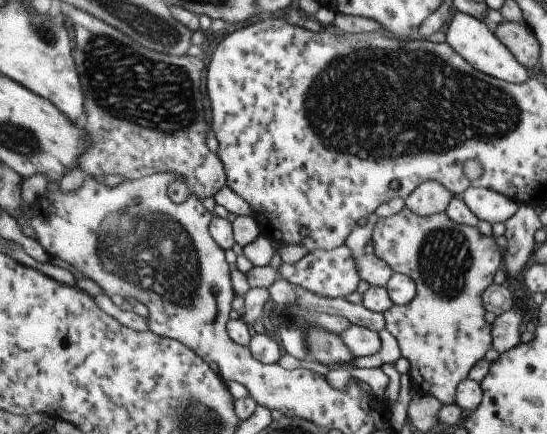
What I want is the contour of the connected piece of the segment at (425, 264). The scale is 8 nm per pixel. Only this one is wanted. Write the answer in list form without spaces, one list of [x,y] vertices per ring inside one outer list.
[[[406,206],[395,214],[379,217],[372,227],[371,240],[373,255],[385,261],[392,272],[409,277],[415,285],[414,297],[407,304],[393,304],[382,314],[385,328],[399,345],[401,357],[408,360],[408,377],[414,379],[416,389],[426,391],[441,404],[451,404],[458,382],[467,377],[471,367],[491,348],[491,331],[484,321],[481,295],[493,283],[496,269],[502,267],[502,250],[491,238],[483,237],[476,226],[453,222],[445,212],[419,216]]]

